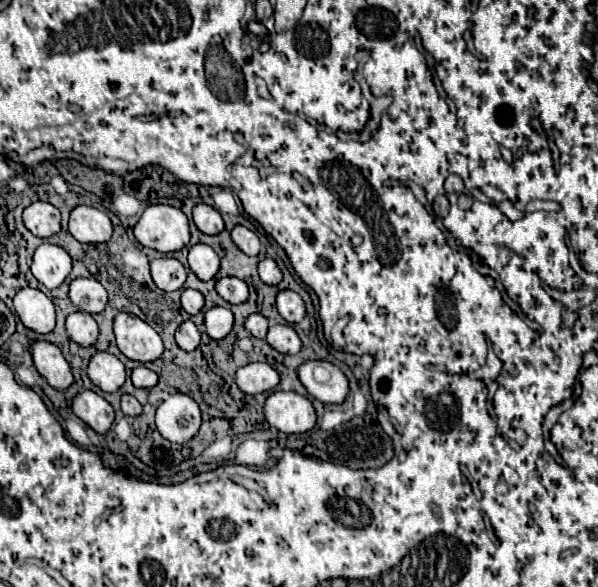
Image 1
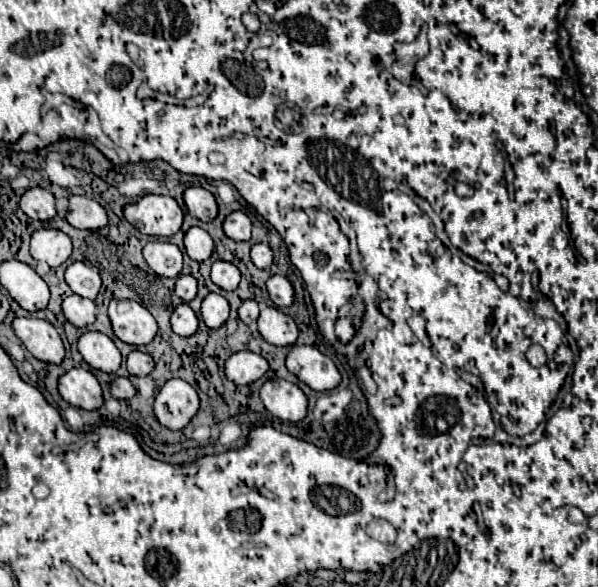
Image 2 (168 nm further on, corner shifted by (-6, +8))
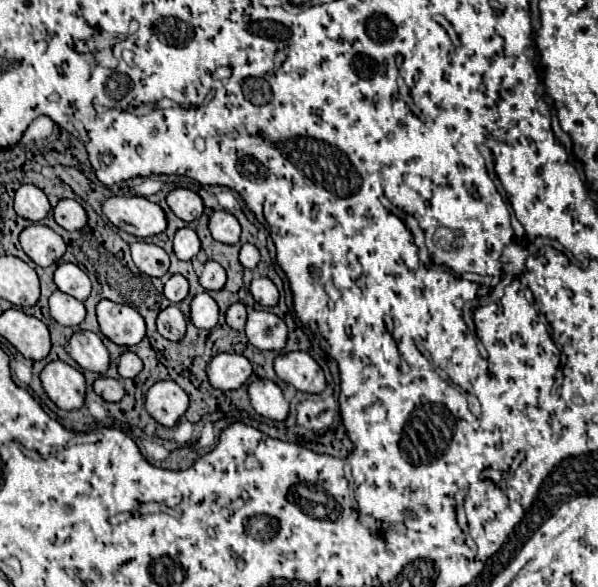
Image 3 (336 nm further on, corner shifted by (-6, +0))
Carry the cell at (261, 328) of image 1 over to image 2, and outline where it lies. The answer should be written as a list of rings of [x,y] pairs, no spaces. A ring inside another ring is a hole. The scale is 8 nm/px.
[[[246,300],[246,302],[242,302],[242,306],[240,306],[238,314],[240,314],[240,320],[242,320],[246,326],[254,328],[254,326],[256,326],[256,322],[258,322],[260,308],[258,308],[258,304],[256,304],[254,300]]]

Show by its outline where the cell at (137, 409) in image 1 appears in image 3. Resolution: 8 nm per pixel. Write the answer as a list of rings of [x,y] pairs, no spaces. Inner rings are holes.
[[[102,376],[102,378],[98,378],[98,380],[92,384],[92,388],[94,388],[94,392],[96,392],[98,396],[102,396],[102,398],[108,400],[108,402],[118,402],[118,400],[122,400],[122,396],[124,396],[124,386],[122,386],[118,380],[114,380],[114,378]]]

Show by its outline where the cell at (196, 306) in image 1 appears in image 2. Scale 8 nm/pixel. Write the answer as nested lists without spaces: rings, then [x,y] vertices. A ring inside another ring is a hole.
[[[180,276],[176,282],[176,296],[180,296],[184,302],[190,302],[198,294],[198,282],[192,276]]]

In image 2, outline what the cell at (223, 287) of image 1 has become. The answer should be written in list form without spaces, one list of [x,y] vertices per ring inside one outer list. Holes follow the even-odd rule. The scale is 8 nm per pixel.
[[[214,262],[210,276],[212,276],[212,282],[222,290],[236,290],[242,280],[240,270],[230,262]]]

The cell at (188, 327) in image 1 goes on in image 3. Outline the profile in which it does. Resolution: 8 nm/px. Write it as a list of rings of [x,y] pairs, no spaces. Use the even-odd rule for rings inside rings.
[[[170,304],[168,308],[160,310],[160,314],[156,318],[156,328],[168,340],[180,340],[184,336],[186,320],[176,304]]]

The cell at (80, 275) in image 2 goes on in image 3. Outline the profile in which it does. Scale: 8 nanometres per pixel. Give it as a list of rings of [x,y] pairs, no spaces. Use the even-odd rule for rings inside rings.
[[[58,264],[58,268],[54,270],[54,284],[58,286],[58,290],[78,298],[78,300],[86,300],[90,294],[90,278],[76,266],[76,264]]]

